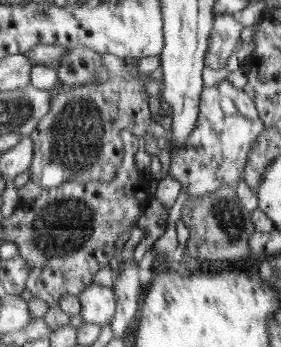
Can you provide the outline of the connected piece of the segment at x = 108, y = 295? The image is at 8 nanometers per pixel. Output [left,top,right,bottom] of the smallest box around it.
[78,284,115,327]

